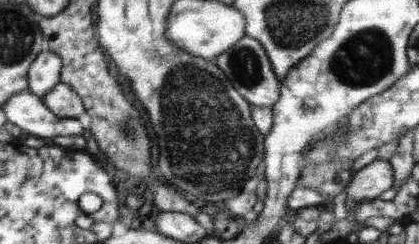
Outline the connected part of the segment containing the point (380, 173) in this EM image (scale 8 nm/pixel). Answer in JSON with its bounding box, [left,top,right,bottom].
[347,159,394,204]

